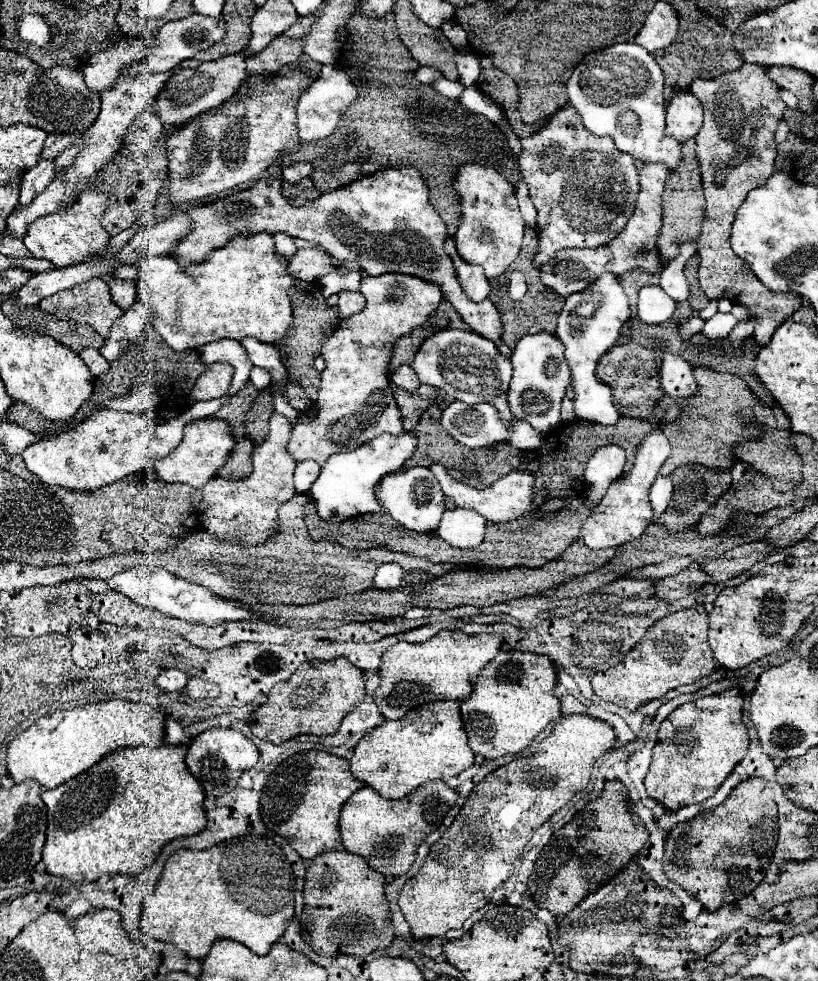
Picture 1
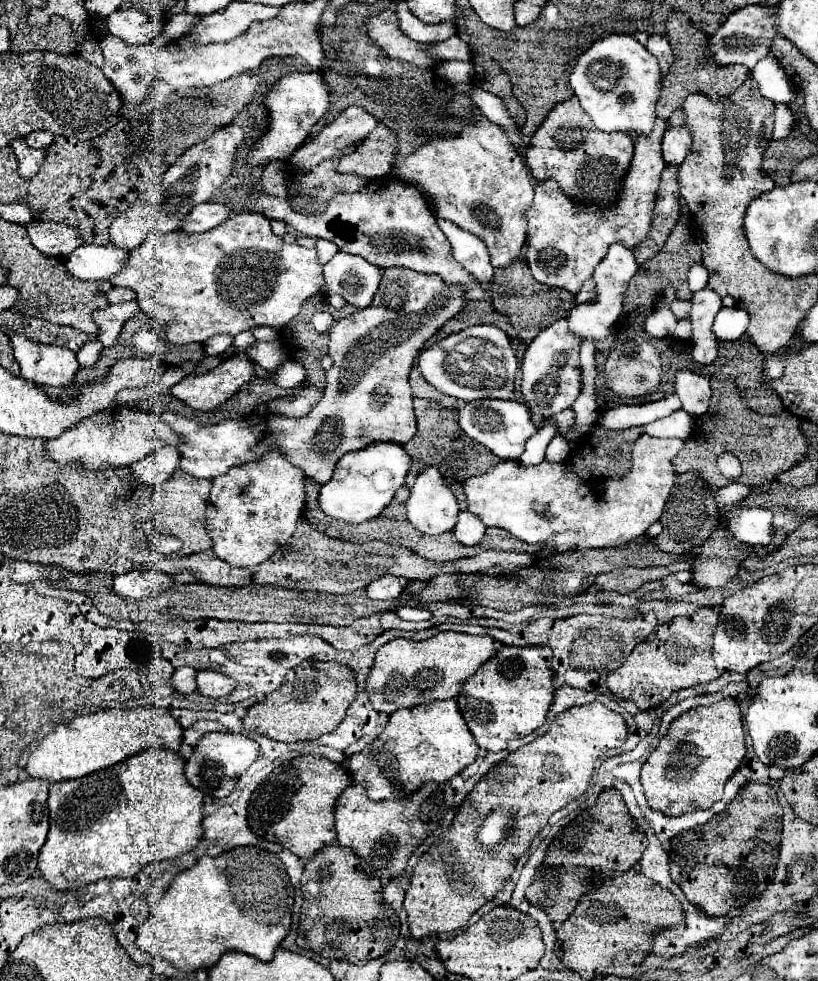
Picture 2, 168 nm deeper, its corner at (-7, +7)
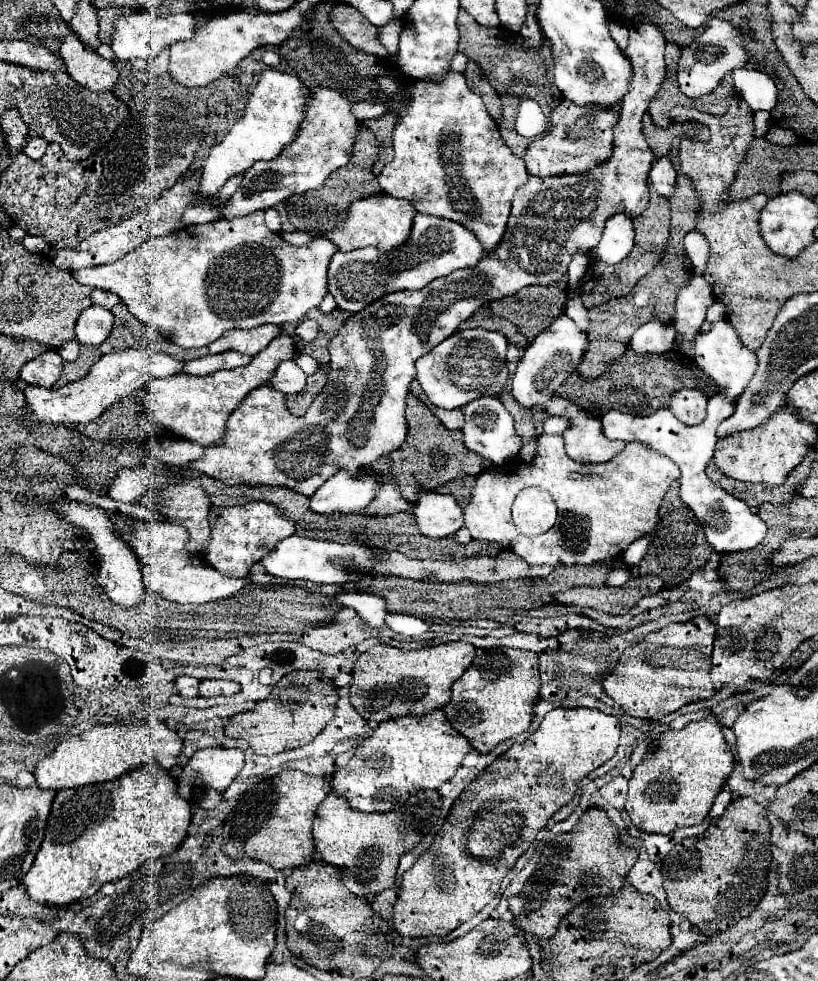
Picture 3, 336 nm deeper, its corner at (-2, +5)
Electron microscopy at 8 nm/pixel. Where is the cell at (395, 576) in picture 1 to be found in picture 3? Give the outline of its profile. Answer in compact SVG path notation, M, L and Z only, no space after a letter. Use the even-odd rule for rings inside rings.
M340 592L336 596L340 604L354 608L366 624L372 628L384 626L384 616L386 616L386 600L378 594L368 594L368 592Z

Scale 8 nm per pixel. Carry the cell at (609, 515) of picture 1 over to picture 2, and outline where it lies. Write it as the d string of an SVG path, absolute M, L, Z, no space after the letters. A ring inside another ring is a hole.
M643 434L631 448L631 470L623 476L599 478L583 482L583 478L575 478L575 474L565 470L565 462L549 462L543 460L537 466L525 466L517 460L499 462L487 474L469 478L463 482L463 492L467 496L467 510L475 514L487 528L503 528L525 544L549 544L557 552L577 552L577 550L595 550L595 548L617 548L635 540L647 532L651 524L655 524L663 506L669 498L669 492L675 484L675 468L673 458L681 452L683 440L679 438L651 438ZM535 504L547 506L545 516L535 512Z

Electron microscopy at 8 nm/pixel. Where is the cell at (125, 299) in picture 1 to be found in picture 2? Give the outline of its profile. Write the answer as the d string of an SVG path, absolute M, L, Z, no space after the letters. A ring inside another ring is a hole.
M111 288L107 292L107 302L109 304L121 304L121 302L127 302L127 300L135 300L135 292L125 290L125 288Z

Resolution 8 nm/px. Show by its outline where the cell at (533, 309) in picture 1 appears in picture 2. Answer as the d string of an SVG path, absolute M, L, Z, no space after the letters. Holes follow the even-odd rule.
M519 258L517 262L513 262L507 268L495 270L495 278L493 278L491 286L493 286L491 288L493 308L497 312L509 316L513 328L517 330L517 334L523 342L531 342L545 326L549 326L551 322L555 322L559 318L565 318L567 310L571 310L571 306L575 302L575 296L571 292L559 290L559 288L549 288L549 286L535 282L531 272L527 270L527 264L523 258Z

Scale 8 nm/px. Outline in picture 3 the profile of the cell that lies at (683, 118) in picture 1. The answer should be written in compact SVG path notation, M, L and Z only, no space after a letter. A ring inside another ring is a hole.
M664 156L664 158L660 158L652 164L650 182L658 190L658 194L670 198L670 194L674 190L674 184L676 184L676 168L674 168L670 156Z

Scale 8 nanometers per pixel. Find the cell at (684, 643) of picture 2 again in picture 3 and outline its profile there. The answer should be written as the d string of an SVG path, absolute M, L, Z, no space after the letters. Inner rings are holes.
M696 616L682 624L668 624L648 634L642 642L626 648L616 668L604 678L604 692L618 702L626 714L660 720L694 700L710 698L714 686L710 680L710 656L716 626L706 616Z

